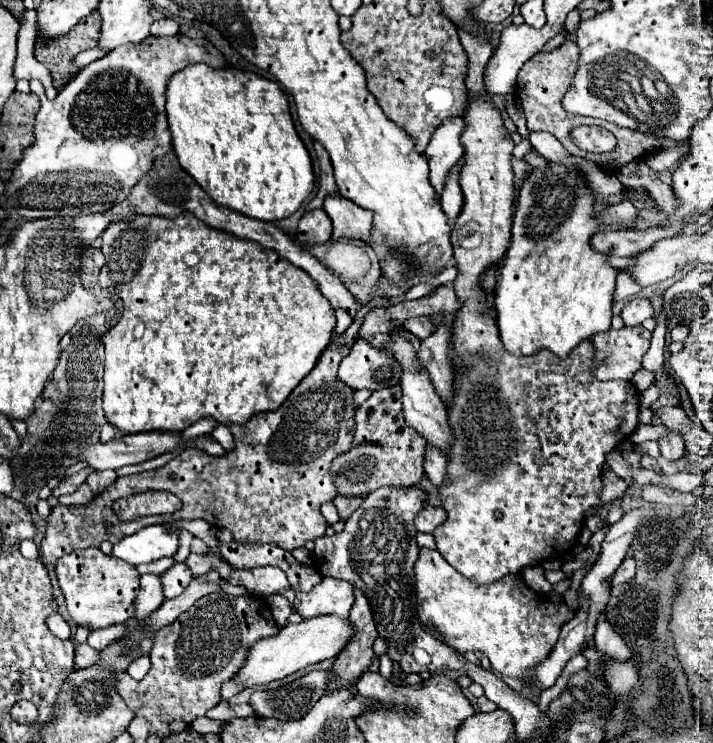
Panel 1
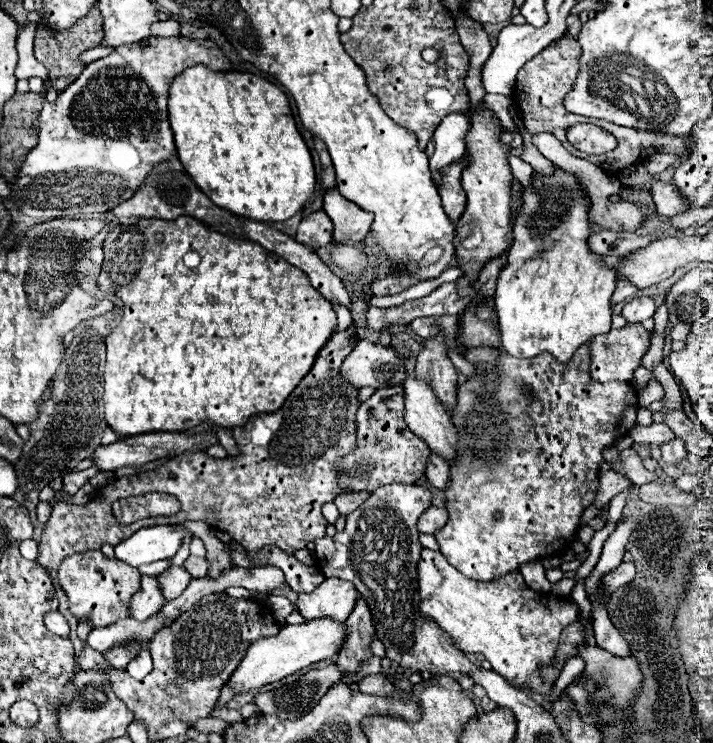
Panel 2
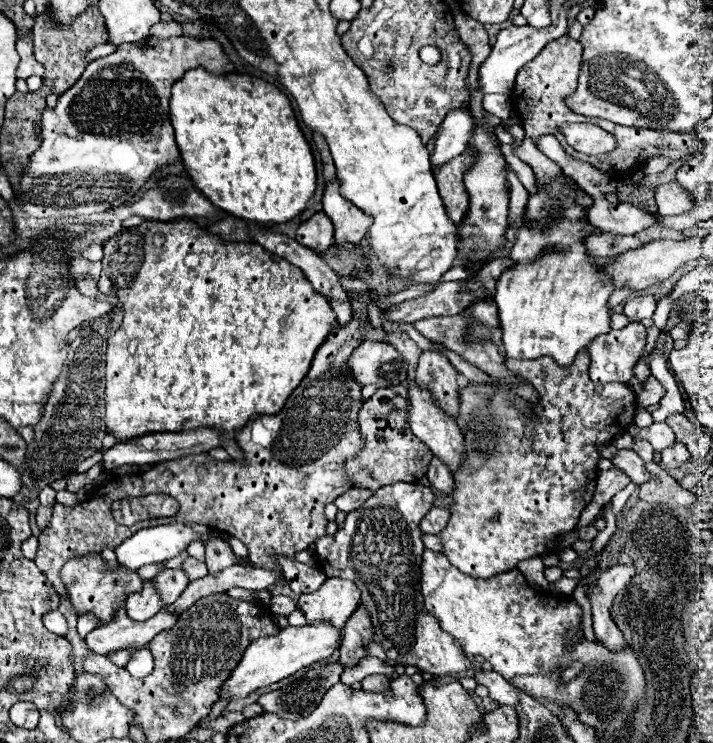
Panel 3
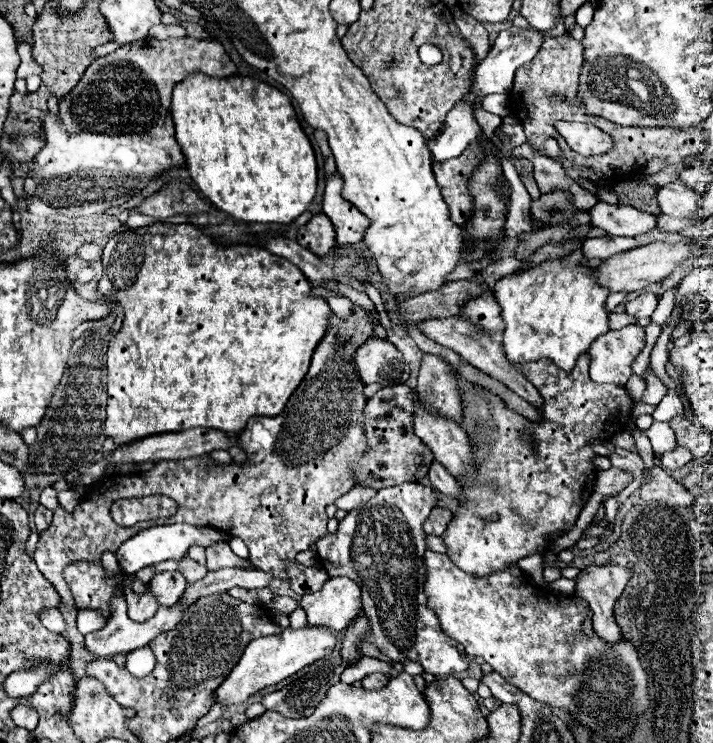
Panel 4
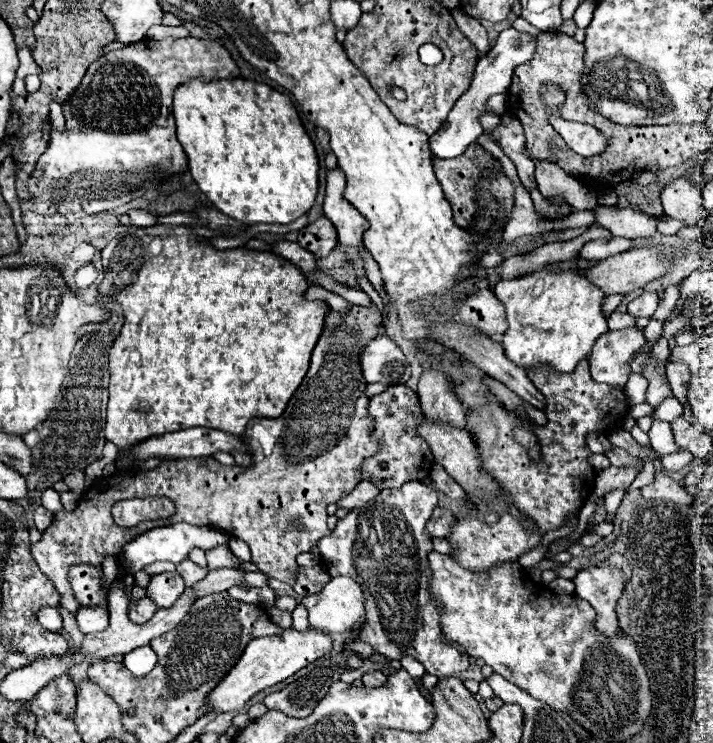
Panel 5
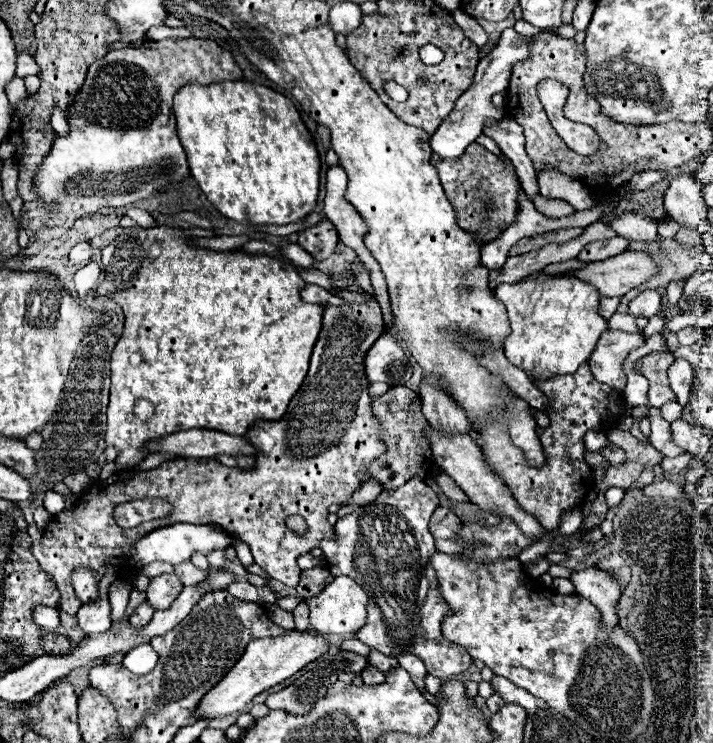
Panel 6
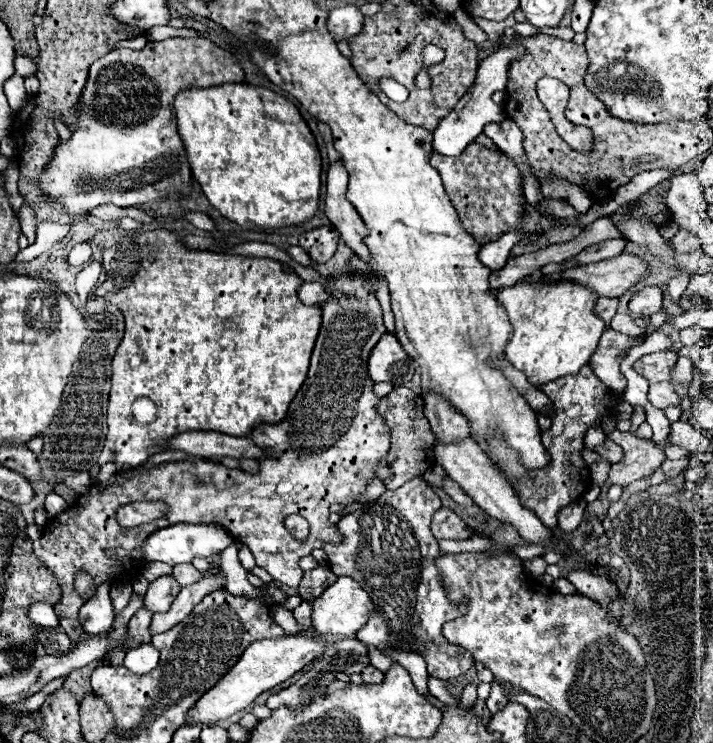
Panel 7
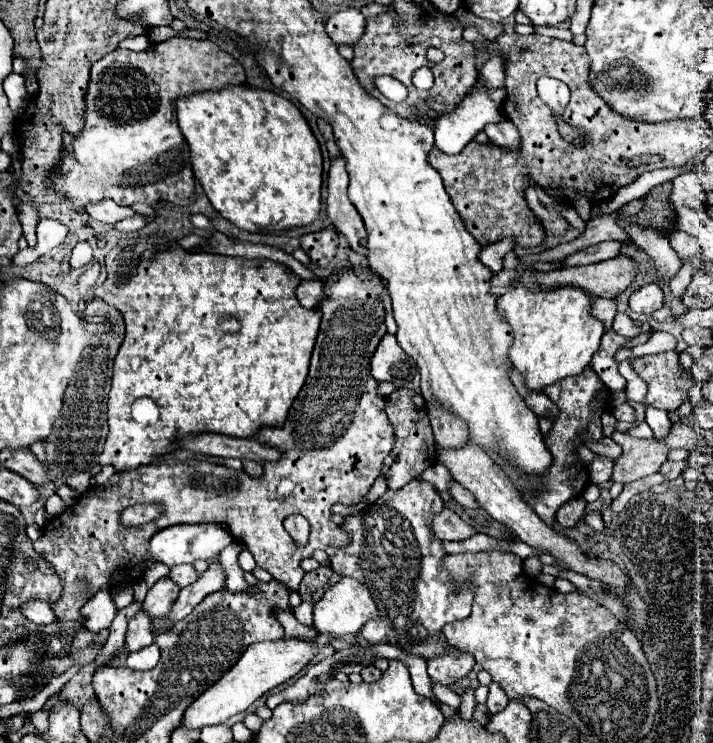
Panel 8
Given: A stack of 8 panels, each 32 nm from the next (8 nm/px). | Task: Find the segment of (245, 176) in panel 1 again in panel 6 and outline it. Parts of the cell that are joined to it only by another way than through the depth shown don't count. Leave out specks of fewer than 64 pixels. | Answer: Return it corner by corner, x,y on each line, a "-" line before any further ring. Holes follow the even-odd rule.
246,80
216,82
208,86
192,82
176,92
174,116
178,124
178,138
188,154
192,178
224,216
246,226
282,226
296,222
314,210
318,198
320,158
316,144
292,100

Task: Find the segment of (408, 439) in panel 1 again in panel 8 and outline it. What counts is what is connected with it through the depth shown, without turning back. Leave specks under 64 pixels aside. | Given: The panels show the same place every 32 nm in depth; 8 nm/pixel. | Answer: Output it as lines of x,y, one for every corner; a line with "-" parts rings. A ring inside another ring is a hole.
398,388
388,398
384,398
384,412
390,420
390,426
394,428
394,448
384,458
380,476
386,478
390,490
398,490
400,486
408,484
412,478
422,474
426,468
436,464
434,436
432,436
432,428
430,428
424,406
426,406
424,398
408,388

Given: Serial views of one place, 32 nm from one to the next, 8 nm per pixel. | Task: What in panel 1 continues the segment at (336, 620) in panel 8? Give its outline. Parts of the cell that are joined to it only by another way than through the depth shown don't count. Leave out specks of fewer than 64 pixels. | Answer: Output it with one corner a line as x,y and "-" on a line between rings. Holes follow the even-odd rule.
324,578
310,592
296,592
296,600
292,608
306,620
324,614
336,614
340,618
348,618
352,602
354,602
354,594
350,582

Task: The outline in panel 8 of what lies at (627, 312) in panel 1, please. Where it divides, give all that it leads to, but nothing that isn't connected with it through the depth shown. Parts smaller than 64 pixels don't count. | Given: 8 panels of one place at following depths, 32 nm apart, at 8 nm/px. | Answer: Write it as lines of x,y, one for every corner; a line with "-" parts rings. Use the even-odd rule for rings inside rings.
646,284
630,296
630,310
638,314
654,314
664,304
664,292
656,284

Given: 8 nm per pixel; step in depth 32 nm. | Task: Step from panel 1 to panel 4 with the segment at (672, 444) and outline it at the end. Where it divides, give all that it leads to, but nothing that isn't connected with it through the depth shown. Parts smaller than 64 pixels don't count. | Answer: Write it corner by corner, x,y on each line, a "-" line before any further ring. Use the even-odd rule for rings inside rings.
676,446
674,450
664,452
660,456
660,460
662,460
662,468
664,470
678,470
678,468
682,468
684,464
688,464
692,460
692,454
684,446

